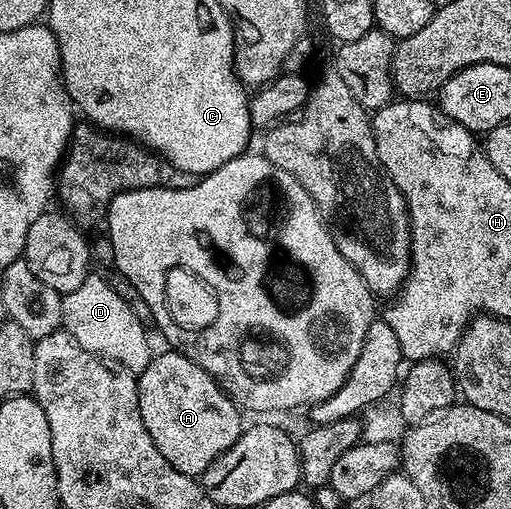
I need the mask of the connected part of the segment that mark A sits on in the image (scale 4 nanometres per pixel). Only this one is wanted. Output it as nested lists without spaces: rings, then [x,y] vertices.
[[[174,349],[151,358],[148,367],[137,375],[137,382],[141,421],[145,421],[157,453],[181,473],[202,476],[204,469],[245,430],[244,416],[235,400],[201,365]]]

